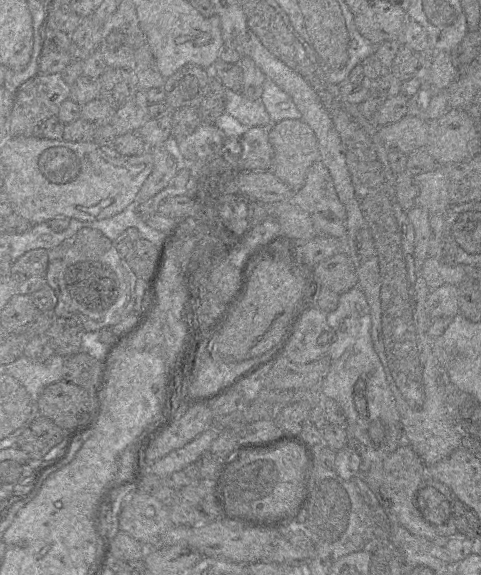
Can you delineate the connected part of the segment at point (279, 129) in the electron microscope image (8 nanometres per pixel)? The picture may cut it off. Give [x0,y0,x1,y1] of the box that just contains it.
[269,119,320,192]

